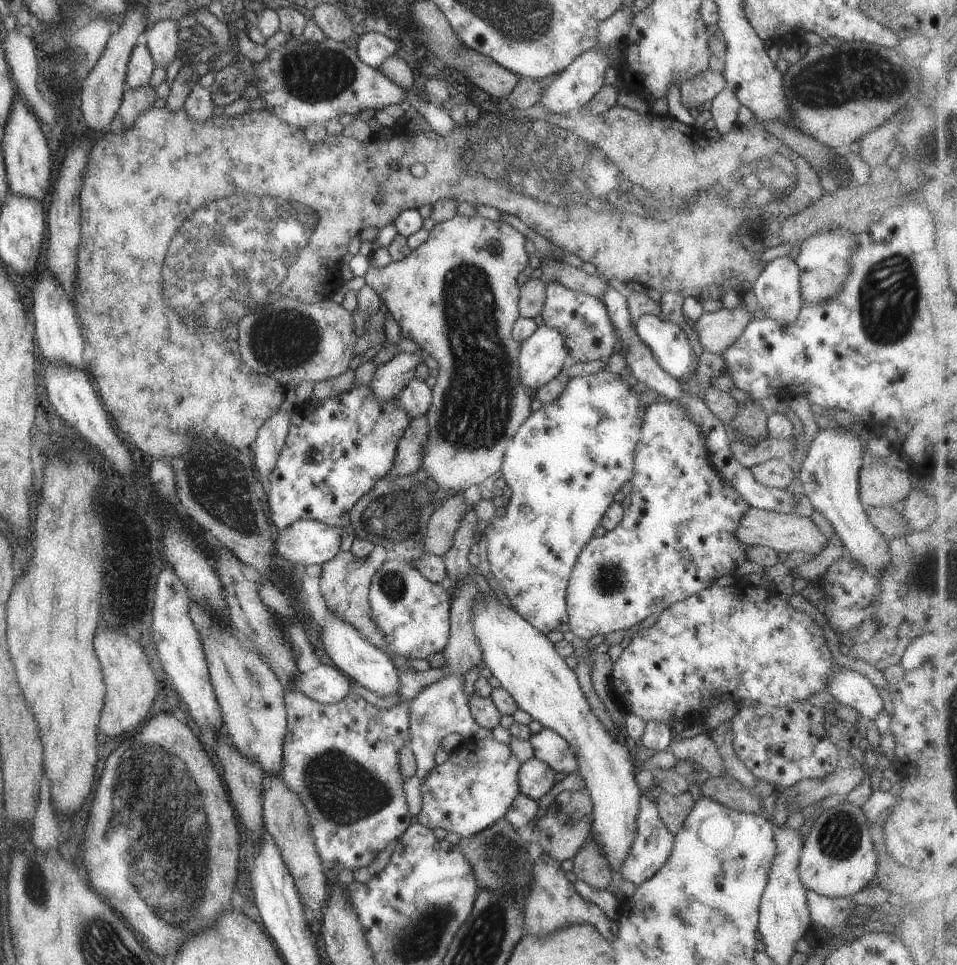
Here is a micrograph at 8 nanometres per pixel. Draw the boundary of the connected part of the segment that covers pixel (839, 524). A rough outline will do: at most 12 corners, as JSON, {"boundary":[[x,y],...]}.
{"boundary":[[820,430],[797,479],[847,554],[881,573],[889,539],[859,497],[862,439]]}

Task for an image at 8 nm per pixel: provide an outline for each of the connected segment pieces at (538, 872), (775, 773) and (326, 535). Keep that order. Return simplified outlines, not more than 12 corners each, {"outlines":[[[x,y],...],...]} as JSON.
{"outlines":[[[534,861],[522,910],[527,935],[574,923],[615,936],[601,906],[585,900],[561,861]],[[748,704],[734,754],[785,789],[836,770],[824,709]],[[298,519],[275,551],[295,567],[324,564],[340,552],[336,526]]]}

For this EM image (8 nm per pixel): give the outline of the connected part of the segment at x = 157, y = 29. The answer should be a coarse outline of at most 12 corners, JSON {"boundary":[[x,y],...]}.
{"boundary":[[176,20],[144,32],[155,66],[167,68],[181,46]]}

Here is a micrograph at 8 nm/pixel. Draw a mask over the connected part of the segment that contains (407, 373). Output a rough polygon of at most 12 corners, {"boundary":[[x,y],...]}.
{"boundary":[[422,351],[395,354],[368,384],[384,402],[397,398],[424,362]]}

